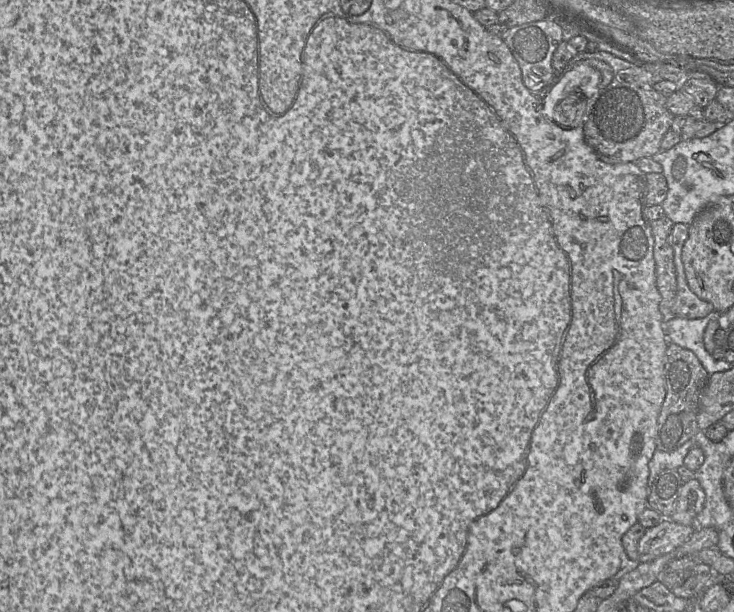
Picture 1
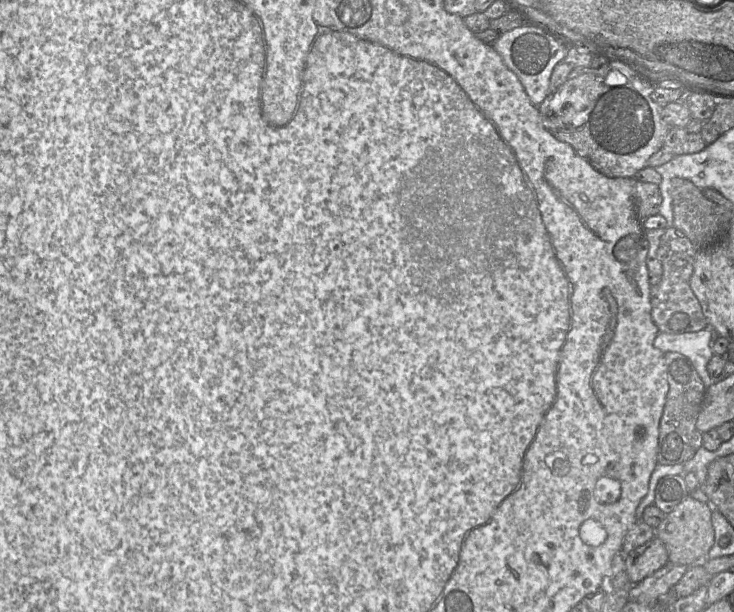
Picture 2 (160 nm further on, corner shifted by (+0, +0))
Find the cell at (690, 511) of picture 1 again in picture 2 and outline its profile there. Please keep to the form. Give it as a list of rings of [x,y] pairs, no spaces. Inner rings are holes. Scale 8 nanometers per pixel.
[[[688,495],[672,512],[667,514],[656,528],[656,536],[664,543],[668,552],[668,562],[691,567],[707,559],[714,543],[714,529],[711,511],[707,503]]]

